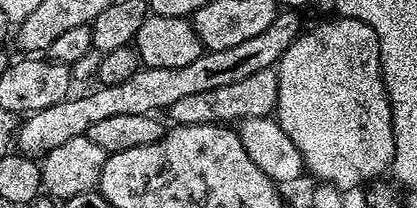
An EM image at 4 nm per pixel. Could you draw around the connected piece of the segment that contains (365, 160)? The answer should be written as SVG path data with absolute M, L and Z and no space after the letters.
M332 16L329 22L320 22L313 30L305 29L294 40L294 44L290 44L290 48L286 48L286 52L281 56L280 61L274 67L278 76L278 100L274 117L278 125L282 128L282 132L286 132L286 136L290 136L290 140L294 140L294 148L298 148L298 152L304 161L305 171L314 177L320 178L321 183L331 184L341 192L349 192L355 186L363 187L365 184L371 183L373 180L379 179L383 170L387 171L394 160L394 128L392 127L392 109L390 108L390 100L388 93L384 87L384 77L382 76L382 68L380 67L380 49L378 48L378 36L374 32L374 28L370 28L370 24L362 24L362 20L354 20L353 18L345 18L343 16Z

